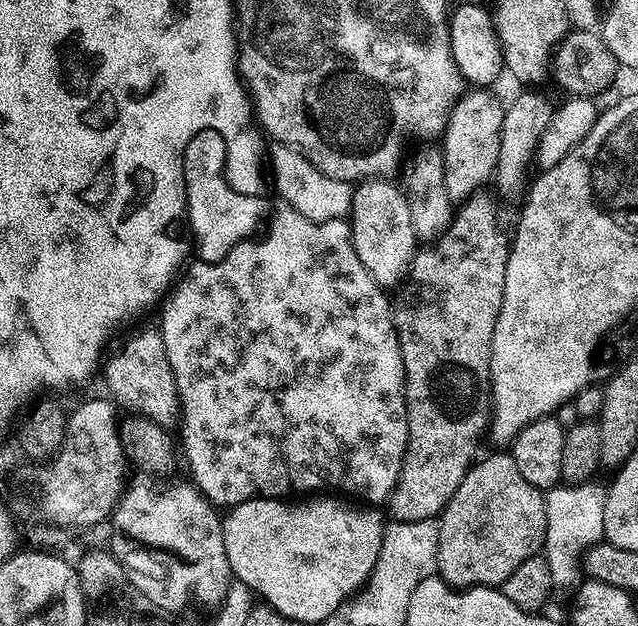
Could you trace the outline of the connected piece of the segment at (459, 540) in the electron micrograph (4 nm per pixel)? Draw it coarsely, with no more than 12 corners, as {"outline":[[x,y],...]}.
{"outline":[[480,459],[440,512],[436,574],[498,587],[546,542],[545,494]]}

